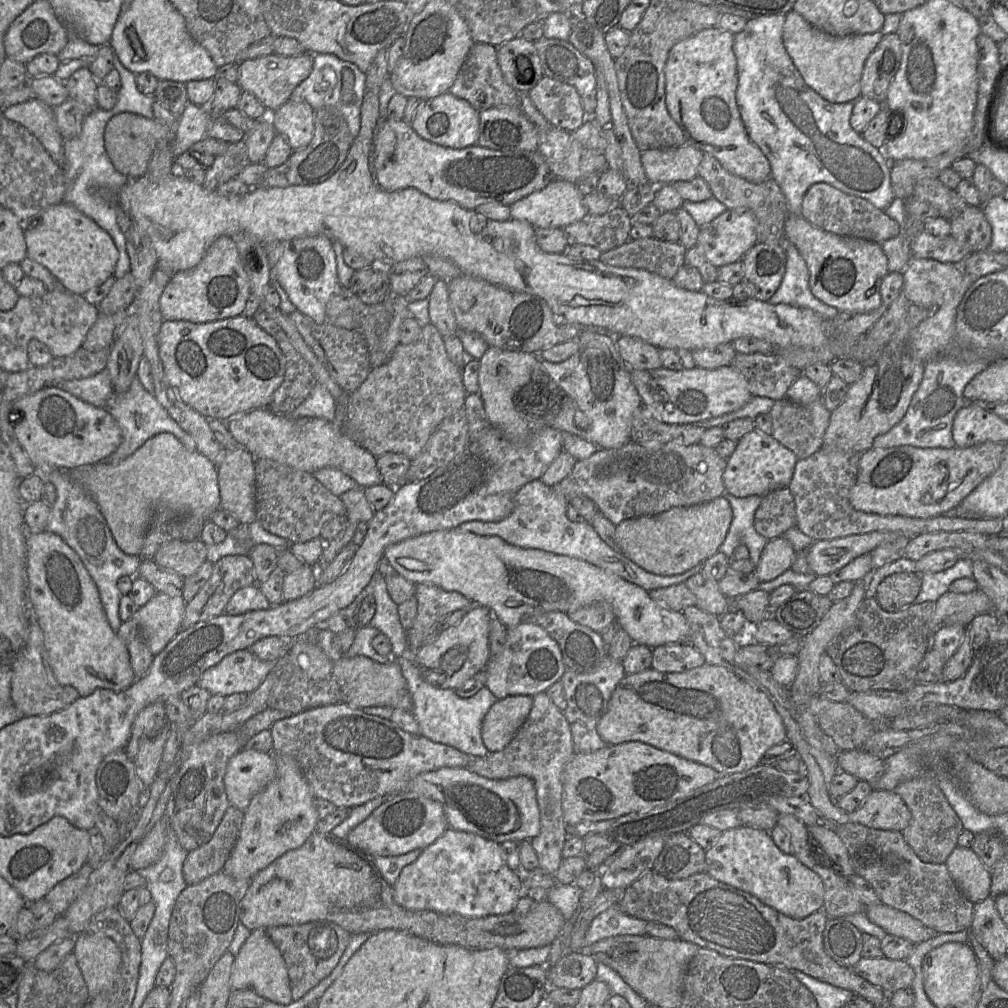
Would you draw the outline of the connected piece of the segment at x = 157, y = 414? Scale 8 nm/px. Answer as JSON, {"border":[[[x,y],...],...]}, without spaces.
{"border":[[[105,370],[91,377],[66,381],[54,387],[59,387],[78,399],[105,410],[118,423],[122,432],[122,442],[112,455],[99,463],[116,465],[131,456],[148,439],[161,433],[170,433],[189,450],[196,450],[194,439],[169,415],[168,411],[160,405],[155,396],[143,388],[137,376],[129,389],[122,393],[114,390],[110,377]]]}

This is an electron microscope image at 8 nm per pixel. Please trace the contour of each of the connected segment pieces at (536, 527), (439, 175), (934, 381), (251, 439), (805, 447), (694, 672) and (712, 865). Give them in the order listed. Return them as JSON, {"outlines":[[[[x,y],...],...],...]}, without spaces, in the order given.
{"outlines":[[[[534,480],[517,491],[514,497],[513,511],[505,519],[493,522],[474,520],[465,522],[458,528],[481,536],[498,536],[507,543],[520,548],[538,549],[583,560],[610,571],[647,592],[685,582],[688,578],[700,572],[706,562],[704,561],[679,575],[661,576],[647,572],[627,558],[621,551],[616,551],[608,546],[599,537],[591,523],[570,521],[566,514],[569,504],[570,501],[553,486],[547,486],[540,480]]],[[[383,118],[372,142],[372,171],[377,185],[387,191],[415,188],[432,199],[453,201],[466,210],[486,203],[510,206],[525,196],[539,191],[555,180],[544,157],[537,151],[499,151],[473,145],[455,149],[421,138],[404,119]]],[[[947,356],[926,363],[923,379],[914,393],[909,407],[901,419],[887,433],[877,436],[872,448],[914,446],[917,448],[956,447],[952,436],[953,420],[957,412],[966,405],[963,396],[966,385],[992,362],[965,360]]],[[[261,408],[221,421],[228,421],[227,428],[230,433],[255,459],[274,460],[311,474],[326,467],[336,468],[362,488],[383,484],[377,468],[377,457],[351,440],[332,422],[322,418],[291,418],[275,415],[267,408]]],[[[785,397],[775,402],[770,414],[773,428],[772,436],[791,450],[798,460],[808,458],[822,447],[831,416],[822,397],[807,405],[794,403]]],[[[706,663],[685,672],[658,672],[650,667],[638,673],[626,674],[614,689],[607,709],[597,723],[597,732],[607,745],[617,745],[629,741],[643,742],[687,760],[711,767],[724,775],[744,772],[759,765],[762,756],[770,747],[787,740],[786,728],[782,717],[765,693],[747,681],[739,678],[726,667]]],[[[740,826],[721,833],[719,839],[705,852],[706,873],[714,879],[743,890],[764,904],[795,919],[803,919],[823,910],[824,884],[821,878],[792,853],[783,853],[774,843],[769,831]]]]}

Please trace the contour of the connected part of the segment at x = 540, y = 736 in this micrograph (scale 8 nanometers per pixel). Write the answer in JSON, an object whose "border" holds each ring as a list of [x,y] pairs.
{"border":[[[541,692],[533,696],[531,711],[511,742],[501,751],[473,758],[466,767],[489,779],[525,776],[533,781],[540,813],[540,832],[530,842],[536,852],[539,868],[552,875],[555,875],[563,860],[562,848],[568,837],[562,809],[562,774],[573,755],[571,731],[563,711],[553,704],[546,692]]]}

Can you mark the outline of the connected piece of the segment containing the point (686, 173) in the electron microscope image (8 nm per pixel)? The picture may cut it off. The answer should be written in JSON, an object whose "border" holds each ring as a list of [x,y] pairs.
{"border":[[[686,144],[678,148],[641,151],[640,158],[647,180],[661,186],[698,177],[703,151]]]}

